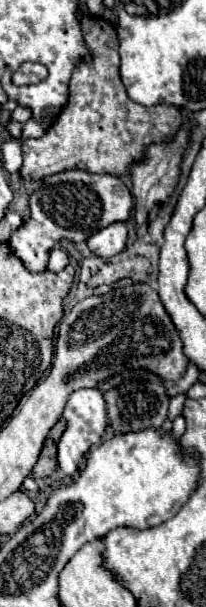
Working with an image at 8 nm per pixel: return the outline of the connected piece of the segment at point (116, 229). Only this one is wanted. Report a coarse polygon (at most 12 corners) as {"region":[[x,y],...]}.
{"region":[[112,223],[88,239],[98,257],[124,251],[128,229]]}

